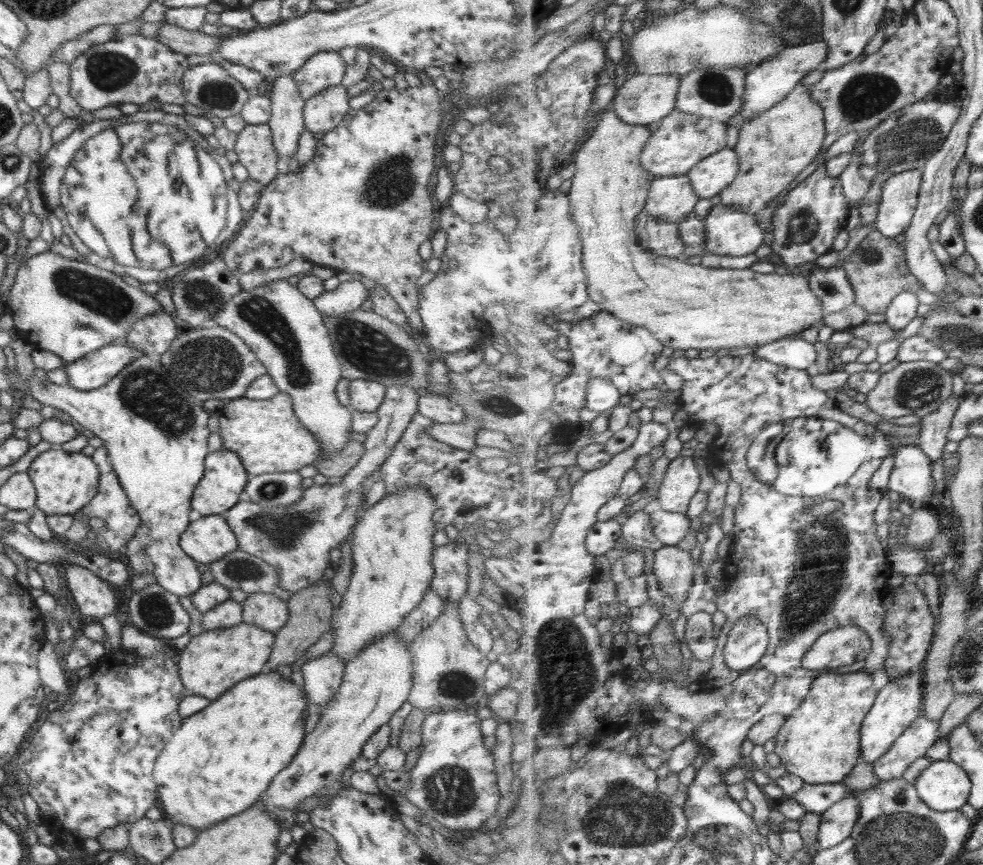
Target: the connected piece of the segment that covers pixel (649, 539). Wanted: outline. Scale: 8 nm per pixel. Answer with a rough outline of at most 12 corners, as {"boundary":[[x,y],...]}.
{"boundary":[[638,511],[623,526],[622,542],[643,551],[666,546],[651,514]]}

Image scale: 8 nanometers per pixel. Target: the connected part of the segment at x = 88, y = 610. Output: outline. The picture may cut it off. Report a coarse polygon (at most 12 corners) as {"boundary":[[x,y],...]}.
{"boundary":[[83,566],[65,570],[82,615],[114,614],[109,583]]}

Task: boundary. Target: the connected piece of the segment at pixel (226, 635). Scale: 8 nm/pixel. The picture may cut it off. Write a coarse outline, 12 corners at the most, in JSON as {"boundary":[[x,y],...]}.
{"boundary":[[203,630],[175,656],[192,695],[216,700],[260,674],[273,633]]}

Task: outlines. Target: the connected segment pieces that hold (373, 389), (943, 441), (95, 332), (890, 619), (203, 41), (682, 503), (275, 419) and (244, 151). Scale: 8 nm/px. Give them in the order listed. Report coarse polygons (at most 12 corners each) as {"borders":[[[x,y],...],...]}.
{"borders":[[[380,382],[349,385],[350,410],[374,412],[385,398]],[[953,394],[922,421],[920,446],[934,463],[966,396]],[[91,259],[20,264],[3,312],[66,365],[162,309]],[[900,585],[884,631],[890,683],[927,662],[937,636],[928,595]],[[162,23],[155,37],[182,55],[215,56],[222,35]],[[694,457],[673,460],[658,492],[662,508],[686,514],[700,492]],[[286,393],[218,410],[249,476],[299,472],[320,444]],[[246,124],[233,150],[264,187],[282,170],[271,128]]]}

